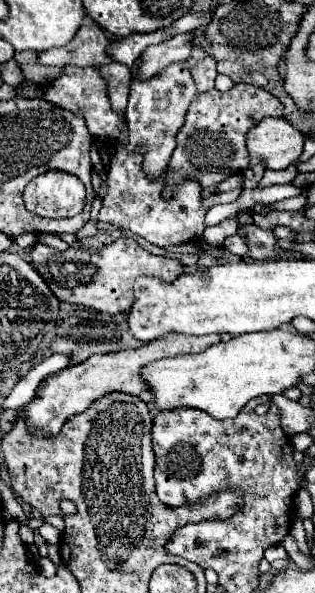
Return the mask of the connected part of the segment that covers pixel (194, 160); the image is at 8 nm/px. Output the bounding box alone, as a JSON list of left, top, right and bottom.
[163,85,283,197]

